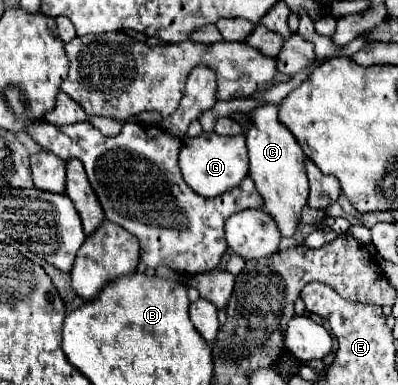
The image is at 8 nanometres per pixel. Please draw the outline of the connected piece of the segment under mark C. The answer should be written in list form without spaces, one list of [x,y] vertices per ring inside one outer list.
[[[264,103],[250,113],[250,127],[246,131],[246,145],[250,155],[250,177],[264,197],[264,207],[274,217],[280,233],[292,237],[296,231],[296,217],[308,201],[308,179],[304,169],[304,151],[296,137],[280,123],[278,105]]]

